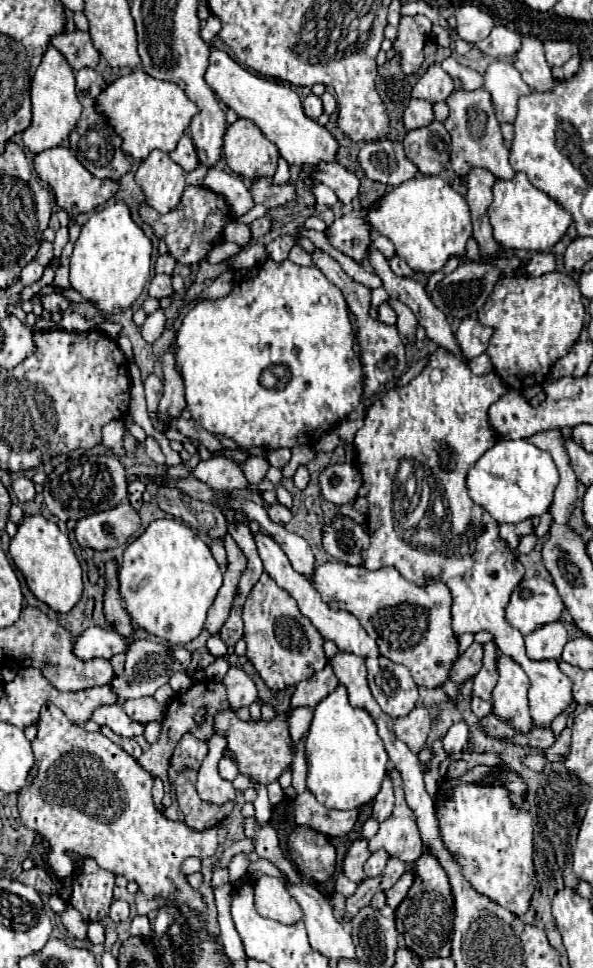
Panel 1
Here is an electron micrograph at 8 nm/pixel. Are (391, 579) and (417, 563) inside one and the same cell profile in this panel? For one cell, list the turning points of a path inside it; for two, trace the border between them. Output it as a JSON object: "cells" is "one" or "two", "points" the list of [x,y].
{"cells":"two","points":[[360,566],[371,571],[384,566],[393,566],[410,582],[424,584],[426,578],[436,577],[437,579],[442,579],[442,582],[449,588]]}

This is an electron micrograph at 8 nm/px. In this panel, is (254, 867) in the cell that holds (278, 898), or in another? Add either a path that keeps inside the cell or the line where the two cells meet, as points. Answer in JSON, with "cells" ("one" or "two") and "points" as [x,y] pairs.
{"cells":"two","points":[[255,880],[259,877],[262,877],[263,875],[268,875],[268,877],[276,877],[276,879],[280,879],[282,883],[286,884]]}

